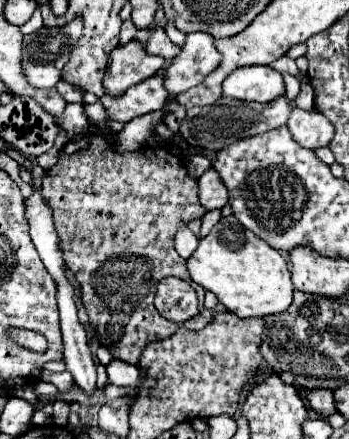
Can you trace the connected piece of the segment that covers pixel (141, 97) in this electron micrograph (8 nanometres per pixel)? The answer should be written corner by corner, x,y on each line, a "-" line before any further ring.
155,75
151,79
145,79
139,85
133,85
119,97
105,95
101,103
107,111
107,119
129,123
135,117
159,111
165,105
167,97
169,95
163,87
163,77

